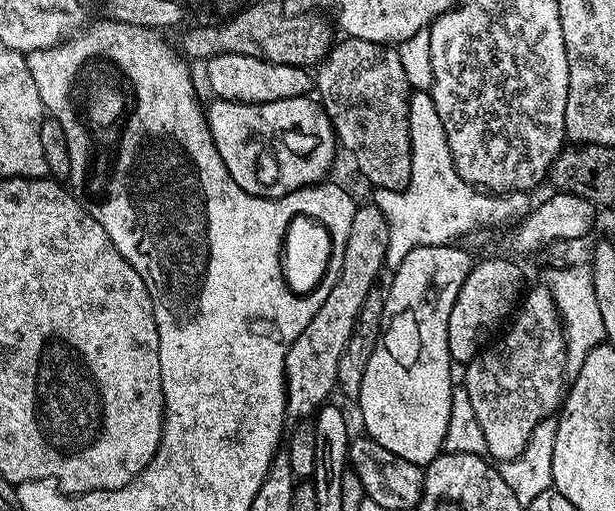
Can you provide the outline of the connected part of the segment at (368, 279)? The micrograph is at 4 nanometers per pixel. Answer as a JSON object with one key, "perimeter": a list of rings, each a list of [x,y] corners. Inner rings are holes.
{"perimeter":[[[373,204],[359,205],[352,219],[352,228],[348,232],[340,276],[332,292],[328,292],[328,300],[324,300],[324,304],[320,306],[320,312],[312,316],[308,328],[300,332],[300,336],[286,353],[286,417],[291,423],[307,421],[329,399],[326,397],[335,393],[340,356],[348,344],[368,292],[387,265],[388,244],[388,224],[380,208]],[[337,322],[341,328],[333,328]]]}

